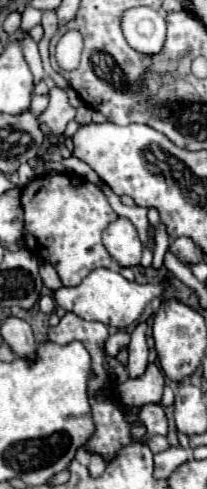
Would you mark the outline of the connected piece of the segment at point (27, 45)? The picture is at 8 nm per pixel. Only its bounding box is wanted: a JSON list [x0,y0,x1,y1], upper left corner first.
[24,37,44,85]

